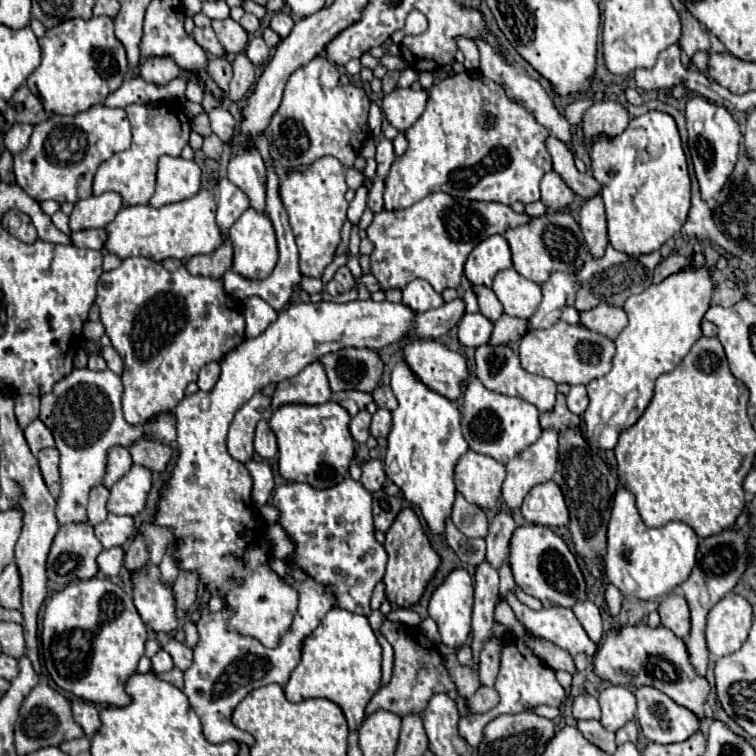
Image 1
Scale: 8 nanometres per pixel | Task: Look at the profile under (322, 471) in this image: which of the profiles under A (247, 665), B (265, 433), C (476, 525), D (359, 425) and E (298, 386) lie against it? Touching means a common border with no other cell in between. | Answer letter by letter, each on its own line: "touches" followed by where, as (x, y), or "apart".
A: touches (313, 486)
B: touches (274, 436)
C: apart
D: touches (350, 432)
E: touches (302, 402)

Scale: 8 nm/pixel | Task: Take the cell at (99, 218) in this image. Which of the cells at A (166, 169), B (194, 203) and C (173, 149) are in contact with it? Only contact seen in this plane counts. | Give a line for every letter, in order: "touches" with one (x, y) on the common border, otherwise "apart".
A: apart
B: touches (114, 217)
C: touches (114, 192)

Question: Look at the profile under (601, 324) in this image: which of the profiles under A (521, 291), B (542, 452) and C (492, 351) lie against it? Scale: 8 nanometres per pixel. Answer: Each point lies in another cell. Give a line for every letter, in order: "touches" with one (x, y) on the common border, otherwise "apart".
A: apart
B: apart
C: apart

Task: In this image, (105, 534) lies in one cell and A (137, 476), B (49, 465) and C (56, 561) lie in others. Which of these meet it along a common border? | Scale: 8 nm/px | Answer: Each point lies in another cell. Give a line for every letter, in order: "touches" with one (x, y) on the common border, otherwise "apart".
A: touches (120, 514)
B: apart
C: touches (97, 538)

